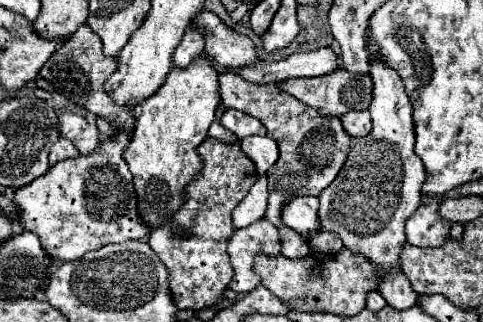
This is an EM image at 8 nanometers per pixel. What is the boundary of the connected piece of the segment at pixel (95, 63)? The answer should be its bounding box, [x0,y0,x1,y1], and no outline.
[39,25,135,135]

